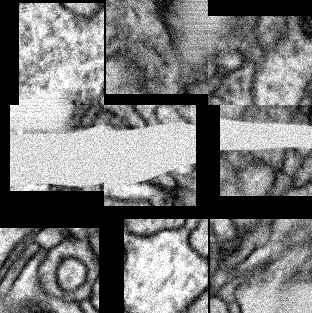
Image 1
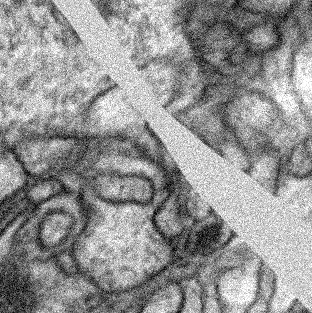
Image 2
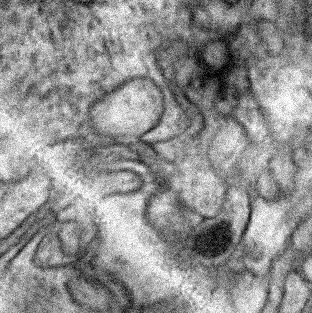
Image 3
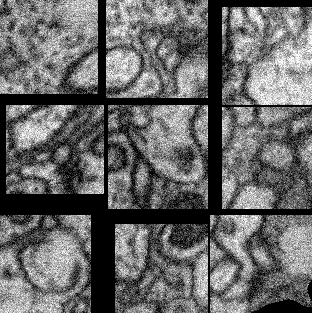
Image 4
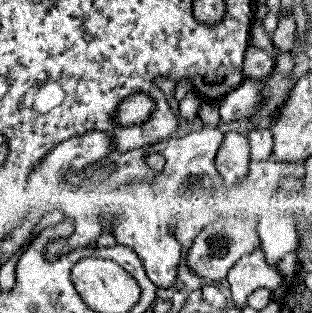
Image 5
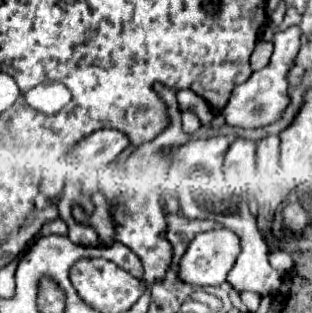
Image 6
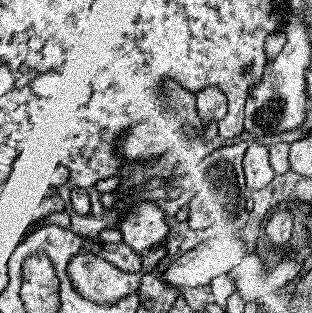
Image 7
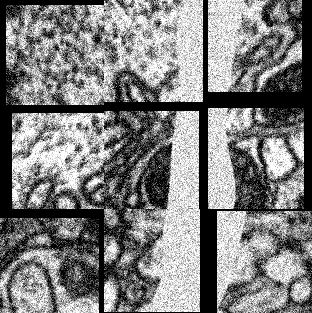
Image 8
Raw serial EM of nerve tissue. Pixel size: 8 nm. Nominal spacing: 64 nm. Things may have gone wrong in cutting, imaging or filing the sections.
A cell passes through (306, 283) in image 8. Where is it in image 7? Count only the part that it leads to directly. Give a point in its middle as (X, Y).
(236, 303)

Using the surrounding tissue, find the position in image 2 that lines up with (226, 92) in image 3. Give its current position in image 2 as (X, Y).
(266, 72)

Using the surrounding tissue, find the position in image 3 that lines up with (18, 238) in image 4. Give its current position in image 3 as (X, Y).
(66, 261)

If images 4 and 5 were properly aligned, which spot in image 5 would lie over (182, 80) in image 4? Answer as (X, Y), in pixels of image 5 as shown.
(203, 114)

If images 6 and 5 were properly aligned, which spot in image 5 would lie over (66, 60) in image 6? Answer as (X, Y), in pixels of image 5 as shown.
(63, 60)

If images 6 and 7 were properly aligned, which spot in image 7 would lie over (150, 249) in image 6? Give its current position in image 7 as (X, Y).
(149, 250)

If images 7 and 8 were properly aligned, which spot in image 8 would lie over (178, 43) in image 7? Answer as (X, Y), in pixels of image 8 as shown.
(142, 32)

